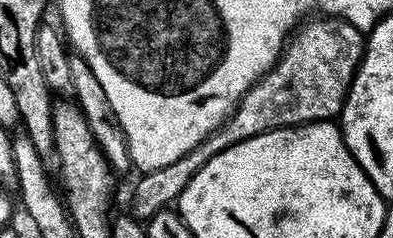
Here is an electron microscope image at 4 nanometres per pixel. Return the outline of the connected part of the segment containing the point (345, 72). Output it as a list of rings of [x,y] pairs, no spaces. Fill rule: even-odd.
[[[314,16],[303,21],[291,33],[282,55],[272,69],[238,101],[234,113],[213,130],[192,152],[164,164],[164,168],[145,171],[134,186],[129,213],[139,220],[149,220],[156,212],[173,207],[178,197],[188,188],[188,180],[212,156],[224,152],[237,142],[260,136],[282,126],[302,126],[306,122],[329,122],[337,119],[346,103],[346,94],[354,74],[366,57],[366,38],[348,20],[333,16]]]

